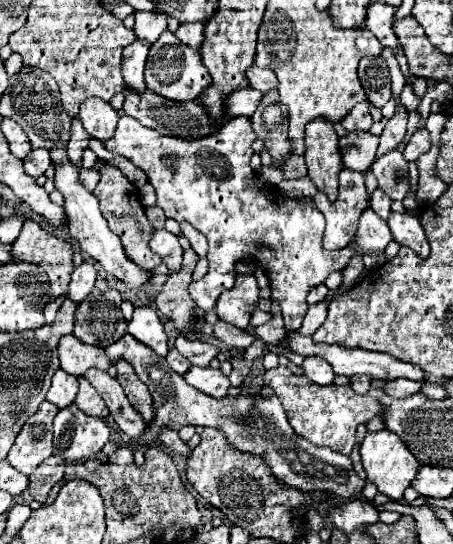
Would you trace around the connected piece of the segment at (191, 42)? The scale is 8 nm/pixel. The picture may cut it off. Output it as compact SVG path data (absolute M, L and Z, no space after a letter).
M202 23L180 25L174 35L176 35L184 45L192 47L194 51L200 51L200 45L202 45L202 41L204 41L204 25L202 25Z

